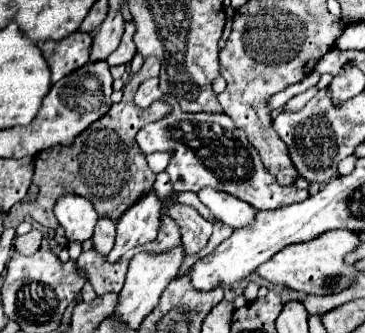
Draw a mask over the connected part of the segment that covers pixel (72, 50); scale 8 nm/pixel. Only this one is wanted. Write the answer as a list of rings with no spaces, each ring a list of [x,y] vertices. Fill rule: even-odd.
[[[74,32],[60,42],[52,42],[52,40],[42,42],[40,50],[52,72],[50,84],[56,84],[60,78],[72,74],[72,70],[82,68],[88,62],[90,46],[92,46],[92,36],[82,32]]]

